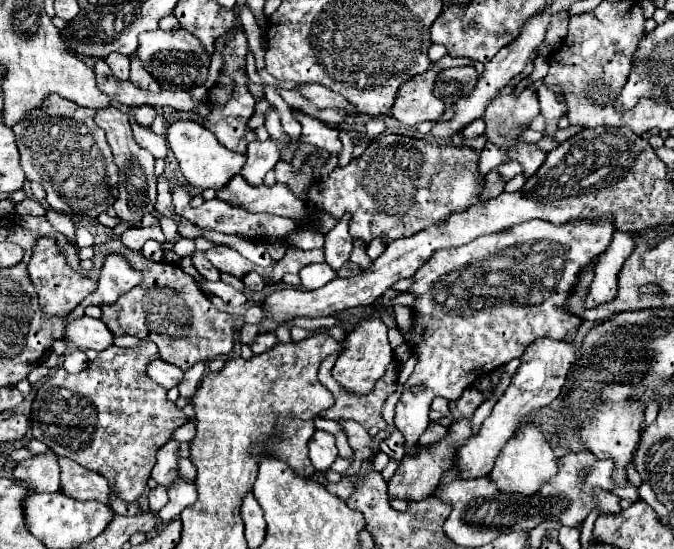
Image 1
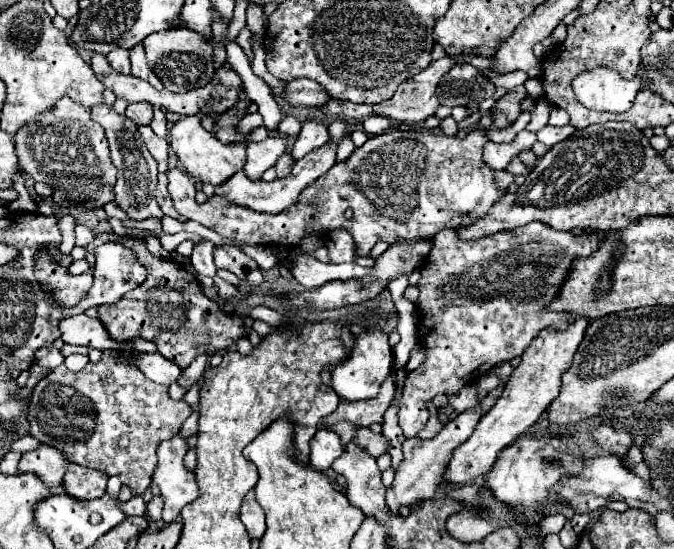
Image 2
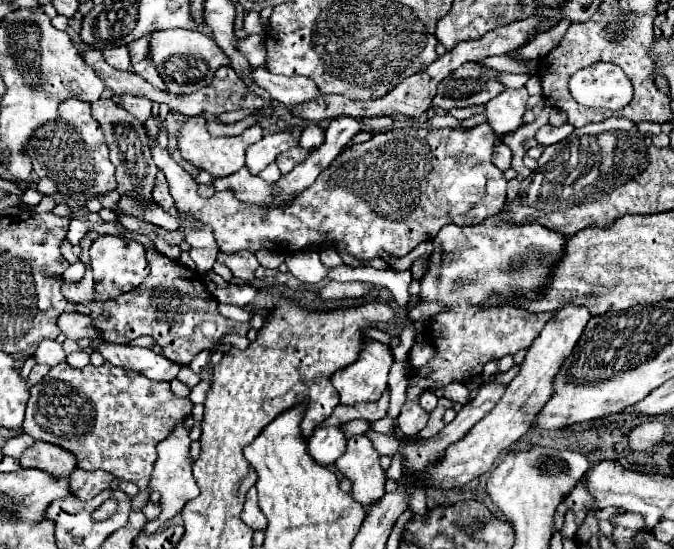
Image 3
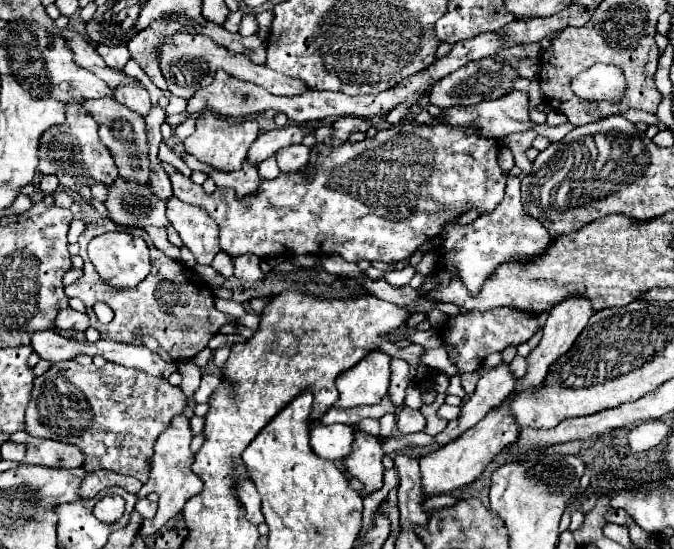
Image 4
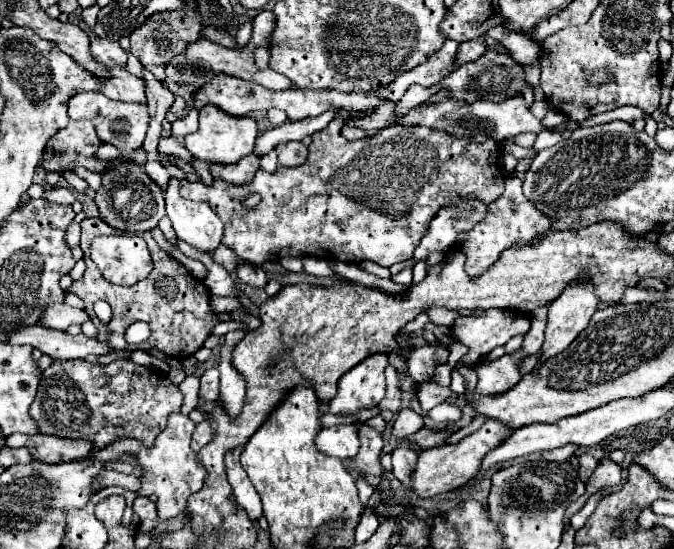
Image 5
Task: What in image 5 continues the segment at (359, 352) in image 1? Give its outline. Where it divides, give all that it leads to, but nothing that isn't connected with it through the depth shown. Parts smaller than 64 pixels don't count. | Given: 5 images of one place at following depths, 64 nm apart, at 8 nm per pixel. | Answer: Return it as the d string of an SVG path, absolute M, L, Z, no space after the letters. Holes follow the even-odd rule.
M372 354L338 380L338 394L328 402L330 414L350 416L364 408L374 408L384 398L386 354Z

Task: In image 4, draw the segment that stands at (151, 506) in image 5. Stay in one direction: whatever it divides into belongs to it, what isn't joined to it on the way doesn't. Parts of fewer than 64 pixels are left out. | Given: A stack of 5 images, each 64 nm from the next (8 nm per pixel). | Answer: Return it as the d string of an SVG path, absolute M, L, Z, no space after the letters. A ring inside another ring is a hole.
M142 498L136 502L136 512L142 514L142 518L154 518L156 516L156 502L150 502L148 498Z

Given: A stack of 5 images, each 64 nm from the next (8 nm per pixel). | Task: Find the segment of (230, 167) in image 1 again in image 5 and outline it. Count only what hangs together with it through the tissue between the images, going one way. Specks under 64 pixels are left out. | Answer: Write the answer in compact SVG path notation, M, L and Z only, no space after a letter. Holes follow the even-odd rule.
M206 104L200 110L200 126L196 132L188 134L184 138L186 150L200 158L200 160L210 160L218 164L236 164L242 156L254 152L254 142L258 136L258 124L252 116L230 116L218 106Z

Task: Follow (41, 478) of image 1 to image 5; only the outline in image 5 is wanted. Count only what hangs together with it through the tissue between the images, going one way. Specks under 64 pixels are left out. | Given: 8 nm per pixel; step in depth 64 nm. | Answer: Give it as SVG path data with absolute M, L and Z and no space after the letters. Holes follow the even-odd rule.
M12 434L6 438L6 446L18 448L26 446L34 460L42 460L48 464L58 462L70 462L78 458L88 458L90 450L94 448L88 438L60 438L50 434L38 434L38 436L26 436L26 434Z

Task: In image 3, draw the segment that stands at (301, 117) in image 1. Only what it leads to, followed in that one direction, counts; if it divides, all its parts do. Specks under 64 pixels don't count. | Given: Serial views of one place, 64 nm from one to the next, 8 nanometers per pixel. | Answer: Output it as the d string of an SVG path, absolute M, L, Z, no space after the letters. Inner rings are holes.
M308 126L302 136L300 136L300 146L308 148L308 150L316 150L320 144L324 142L324 130L320 130L318 126Z

